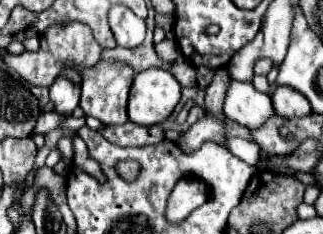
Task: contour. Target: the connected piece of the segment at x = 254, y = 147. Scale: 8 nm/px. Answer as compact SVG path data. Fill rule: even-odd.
M229 137L225 141L225 145L229 147L229 151L233 155L237 155L239 159L243 159L249 165L257 165L259 161L259 151L261 147L255 141L247 141L247 139L239 139L239 137Z

